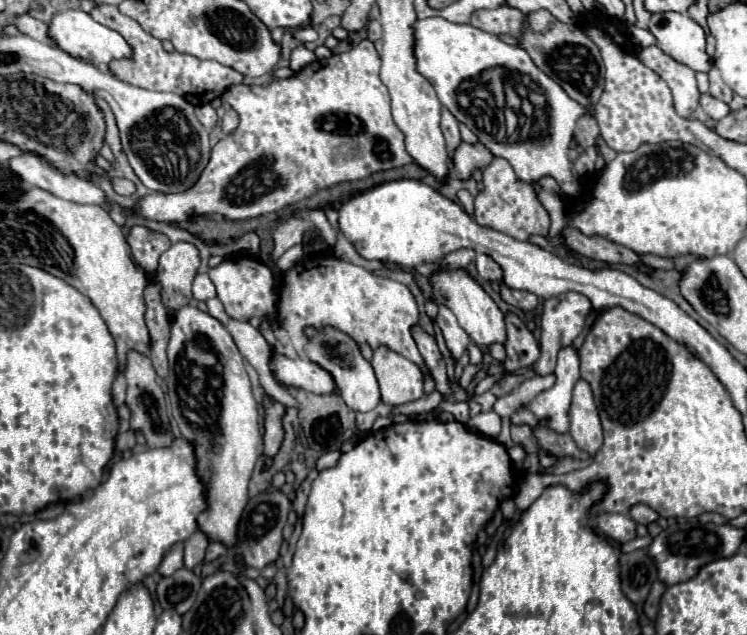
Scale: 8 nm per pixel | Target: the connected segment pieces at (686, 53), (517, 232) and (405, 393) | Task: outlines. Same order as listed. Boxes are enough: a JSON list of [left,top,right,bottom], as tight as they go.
[[649,13,711,73],[475,159,551,241],[371,347,425,405]]

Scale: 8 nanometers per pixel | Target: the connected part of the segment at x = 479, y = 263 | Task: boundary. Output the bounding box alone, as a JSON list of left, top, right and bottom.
[475,253,503,281]

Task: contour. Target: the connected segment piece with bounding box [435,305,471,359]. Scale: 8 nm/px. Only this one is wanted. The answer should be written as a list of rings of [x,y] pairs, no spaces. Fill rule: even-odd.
[[[439,305],[439,313],[437,313],[435,321],[439,323],[439,327],[443,331],[447,347],[451,349],[451,353],[455,355],[455,359],[459,359],[463,355],[463,351],[467,349],[467,345],[471,343],[469,335],[459,327],[459,323],[455,319],[455,313],[449,307]]]

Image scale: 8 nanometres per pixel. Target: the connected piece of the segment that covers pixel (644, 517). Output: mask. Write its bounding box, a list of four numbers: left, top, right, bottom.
[629,503,657,525]

